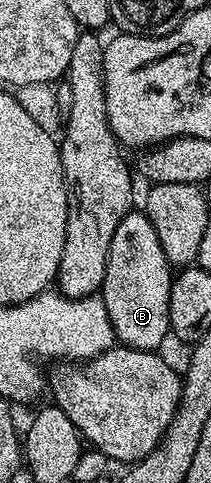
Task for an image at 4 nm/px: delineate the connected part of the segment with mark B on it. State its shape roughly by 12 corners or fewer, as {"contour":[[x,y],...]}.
{"contour":[[142,211],[113,230],[101,289],[120,345],[162,349],[173,266]]}

